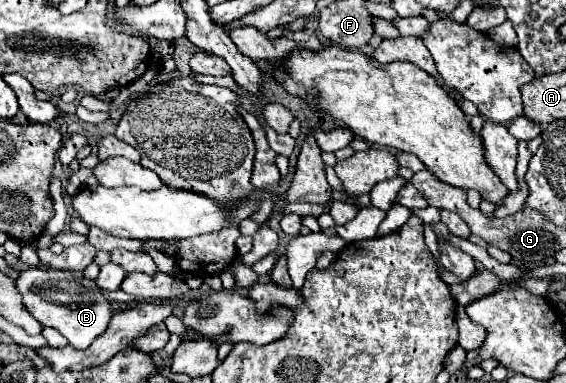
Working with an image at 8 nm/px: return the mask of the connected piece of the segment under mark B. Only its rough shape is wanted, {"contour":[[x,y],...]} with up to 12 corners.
{"contour":[[82,272],[20,274],[42,326],[76,350],[104,334],[112,302]]}

